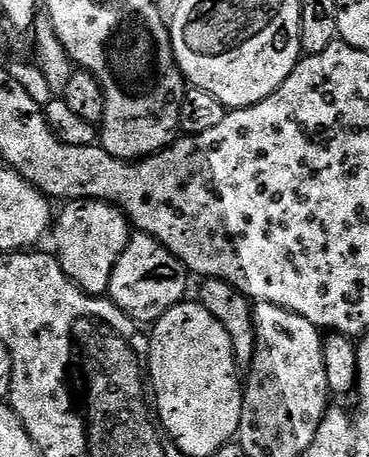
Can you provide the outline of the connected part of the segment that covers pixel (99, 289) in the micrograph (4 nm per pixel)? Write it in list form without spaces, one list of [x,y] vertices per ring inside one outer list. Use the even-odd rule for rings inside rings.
[[[70,200],[62,208],[55,220],[57,261],[88,296],[104,297],[115,262],[119,262],[119,254],[123,254],[131,235],[129,217],[108,200]]]

